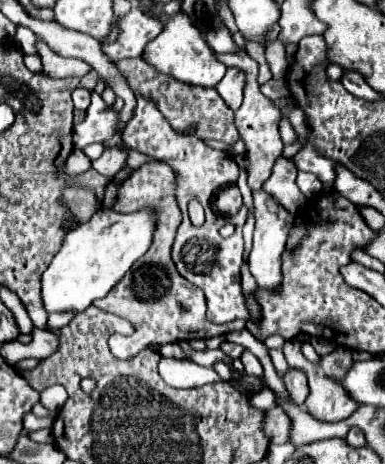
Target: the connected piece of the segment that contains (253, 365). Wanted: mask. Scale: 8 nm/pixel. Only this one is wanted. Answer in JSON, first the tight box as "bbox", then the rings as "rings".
{"bbox":[240,350,269,388],"rings":[[[245,350],[240,357],[241,362],[244,365],[244,372],[250,376],[258,377],[266,388],[269,388],[264,377],[263,368],[258,359],[249,351]]]}

